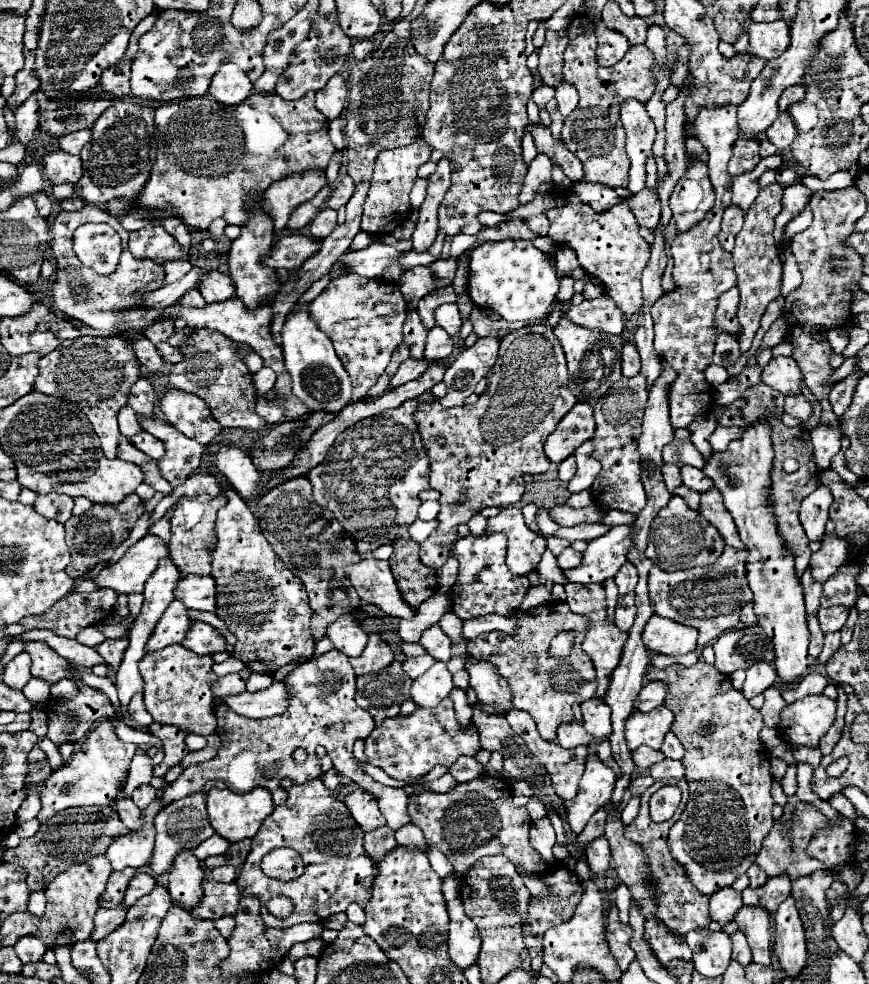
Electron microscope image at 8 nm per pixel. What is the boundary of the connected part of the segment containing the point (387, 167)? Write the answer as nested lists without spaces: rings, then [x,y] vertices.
[[[416,141],[408,147],[400,149],[386,149],[378,155],[374,163],[374,175],[370,183],[368,197],[364,201],[364,215],[362,215],[362,231],[366,233],[390,233],[392,227],[396,227],[408,213],[412,211],[410,205],[410,189],[416,181],[416,171],[420,165],[424,165],[430,157],[432,149],[424,141]]]

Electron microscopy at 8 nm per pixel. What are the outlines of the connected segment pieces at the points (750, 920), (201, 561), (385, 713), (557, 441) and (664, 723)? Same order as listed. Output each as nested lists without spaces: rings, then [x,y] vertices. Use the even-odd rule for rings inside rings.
[[[742,907],[736,917],[734,917],[736,925],[740,927],[740,931],[746,935],[748,945],[752,947],[752,963],[760,963],[760,965],[770,965],[772,957],[770,957],[770,915],[768,911],[760,909],[760,907]]]
[[[224,495],[218,497],[182,497],[176,501],[170,517],[172,525],[172,539],[170,539],[170,559],[178,567],[180,575],[210,575],[210,563],[212,563],[212,547],[216,543],[214,527],[216,527],[216,513],[226,503]]]
[[[390,665],[380,673],[358,677],[356,703],[366,709],[376,721],[376,727],[380,727],[384,719],[400,713],[400,703],[410,699],[410,687],[412,679],[404,671],[394,673]]]
[[[582,401],[576,403],[558,423],[556,431],[546,439],[544,451],[552,463],[560,463],[568,455],[574,453],[574,449],[594,435],[594,417],[592,417],[592,405]]]
[[[666,705],[652,709],[650,713],[636,711],[626,721],[626,743],[630,751],[640,745],[650,745],[652,749],[660,749],[664,735],[670,731],[674,721],[674,713],[668,711]]]

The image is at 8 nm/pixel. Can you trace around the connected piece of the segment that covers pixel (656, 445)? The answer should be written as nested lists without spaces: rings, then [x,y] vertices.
[[[664,367],[660,377],[654,381],[648,405],[644,409],[642,419],[642,435],[638,439],[638,451],[640,457],[644,457],[650,465],[662,469],[662,447],[674,441],[674,429],[670,425],[668,417],[668,385],[674,381],[676,371],[670,367]]]

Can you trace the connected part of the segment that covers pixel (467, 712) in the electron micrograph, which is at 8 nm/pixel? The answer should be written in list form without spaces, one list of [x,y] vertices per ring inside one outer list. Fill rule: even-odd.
[[[454,689],[450,699],[454,699],[454,709],[456,709],[456,719],[462,727],[470,725],[470,717],[472,717],[472,707],[466,701],[466,693],[460,689]]]

